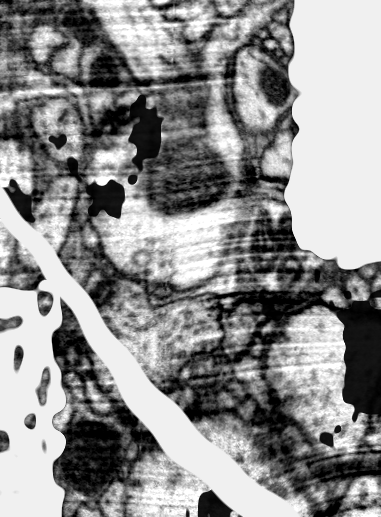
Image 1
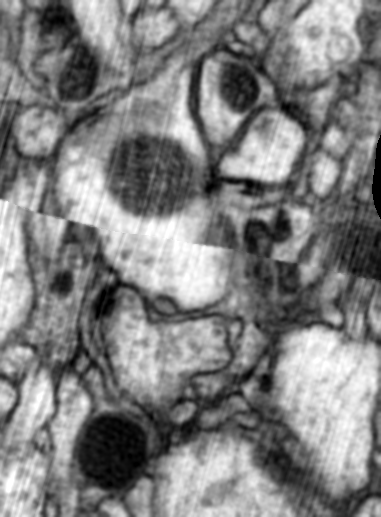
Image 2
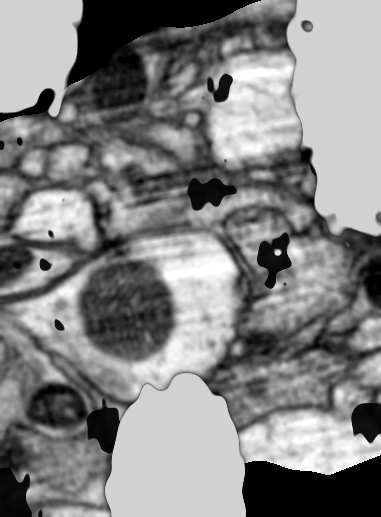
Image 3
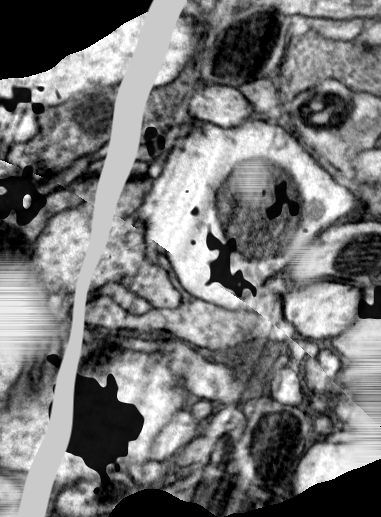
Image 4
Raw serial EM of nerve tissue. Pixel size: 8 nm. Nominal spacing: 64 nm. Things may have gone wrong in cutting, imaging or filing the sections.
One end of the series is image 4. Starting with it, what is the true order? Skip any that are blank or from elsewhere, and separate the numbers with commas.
4, 3, 2, 1

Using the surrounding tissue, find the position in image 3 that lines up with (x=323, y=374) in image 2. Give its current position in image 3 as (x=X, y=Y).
(x=247, y=111)

